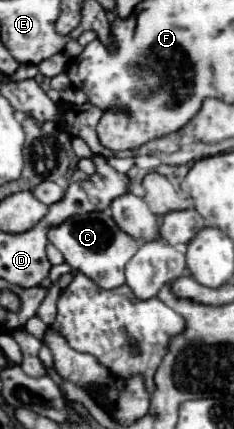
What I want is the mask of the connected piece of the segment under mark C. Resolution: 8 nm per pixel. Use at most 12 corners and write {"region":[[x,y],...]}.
{"region":[[111,211],[49,231],[65,261],[101,289],[125,285],[139,241]]}

